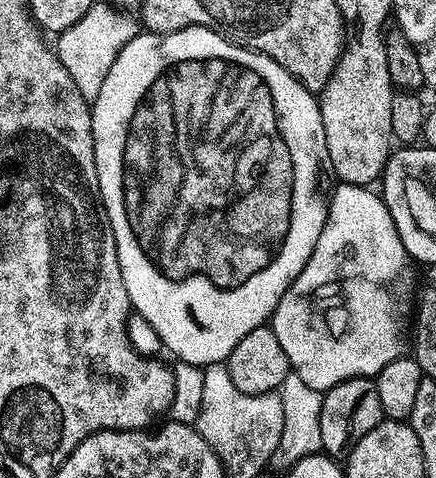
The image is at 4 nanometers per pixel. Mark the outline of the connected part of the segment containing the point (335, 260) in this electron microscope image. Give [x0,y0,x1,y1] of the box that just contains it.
[271,184,419,391]

